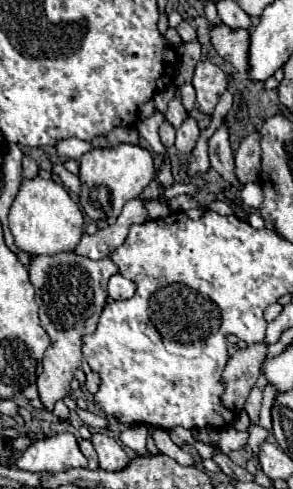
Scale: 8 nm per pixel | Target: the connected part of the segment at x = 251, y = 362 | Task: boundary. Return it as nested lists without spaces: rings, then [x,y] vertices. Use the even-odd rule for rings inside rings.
[[[255,343],[255,345],[249,345],[247,349],[237,349],[231,355],[223,371],[223,383],[225,383],[223,405],[225,407],[233,411],[243,409],[245,399],[261,373],[261,363],[265,359],[265,353],[267,353],[267,345]]]

